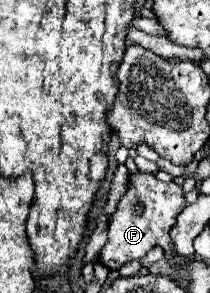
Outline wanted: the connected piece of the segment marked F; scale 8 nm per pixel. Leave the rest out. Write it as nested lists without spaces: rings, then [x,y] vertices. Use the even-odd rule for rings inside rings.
[[[143,172],[131,176],[127,194],[121,198],[115,214],[111,216],[109,240],[101,250],[99,262],[113,270],[119,270],[125,262],[143,258],[155,246],[165,250],[165,258],[175,258],[177,250],[173,248],[169,230],[173,228],[173,224],[177,222],[177,216],[181,214],[181,210],[185,206],[187,206],[187,202],[183,198],[183,188],[177,186],[175,182],[169,182],[169,184],[159,182],[153,174],[143,174]],[[137,204],[143,206],[143,214],[135,212]]]

